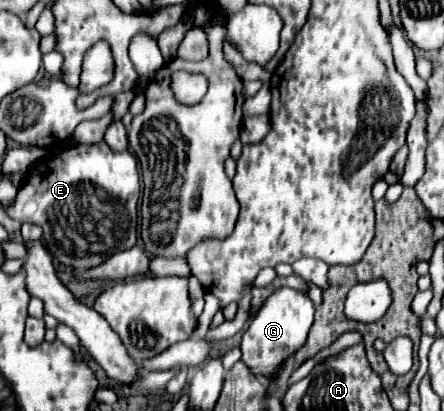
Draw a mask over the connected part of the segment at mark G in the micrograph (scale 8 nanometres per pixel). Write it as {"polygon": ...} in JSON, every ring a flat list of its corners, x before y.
{"polygon":[[281,287,273,295,267,297,267,301,261,305,257,315,251,319,249,329,245,331,243,341,241,341,243,363,249,367,249,371,255,377,263,379,269,395,281,393,279,385,275,385,275,377,279,369,283,367,285,359,289,359,295,351,299,351,305,345,309,327,313,323,313,313,315,313,315,307,307,295,295,289]]}

